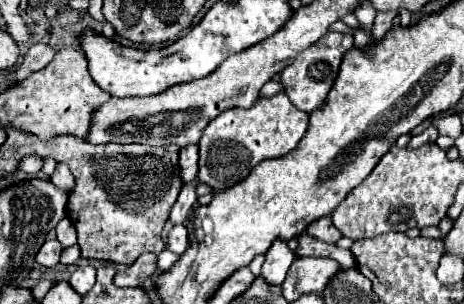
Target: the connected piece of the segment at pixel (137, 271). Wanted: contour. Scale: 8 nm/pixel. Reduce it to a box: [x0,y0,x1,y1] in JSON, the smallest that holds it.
[114,253,158,287]

